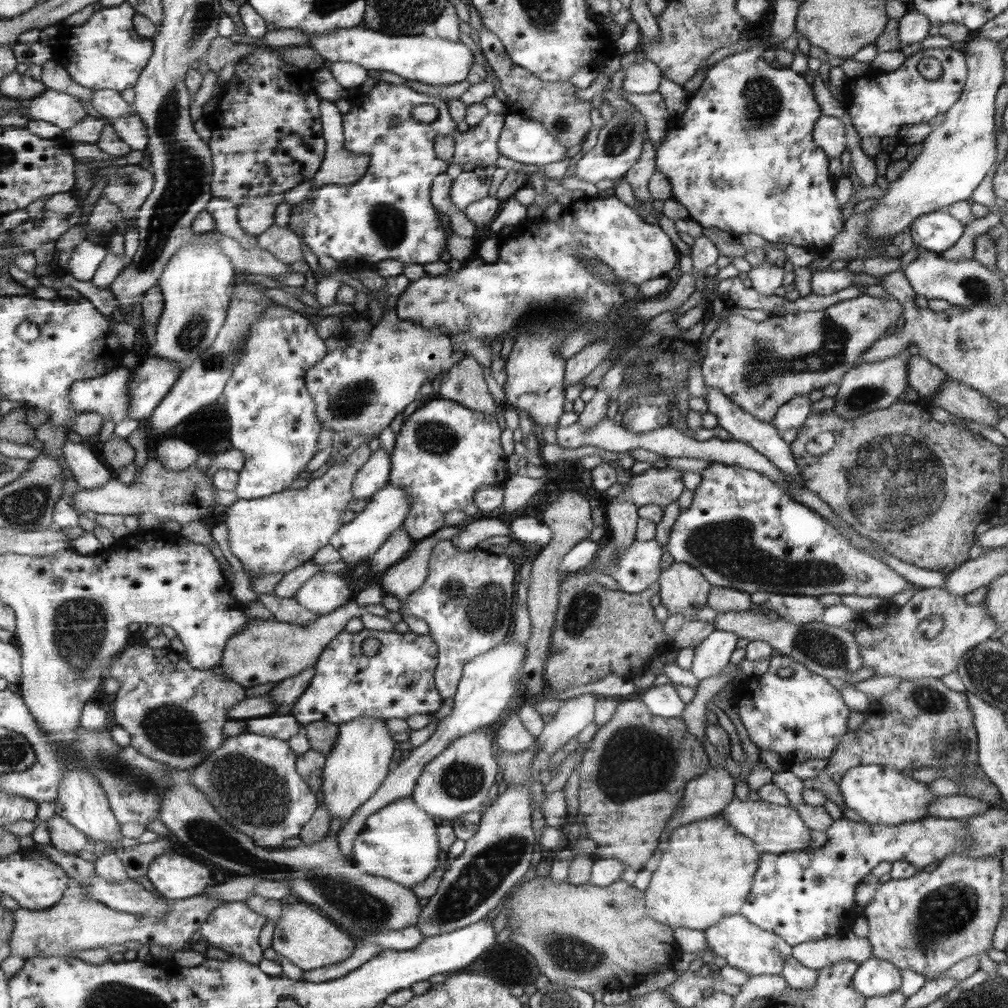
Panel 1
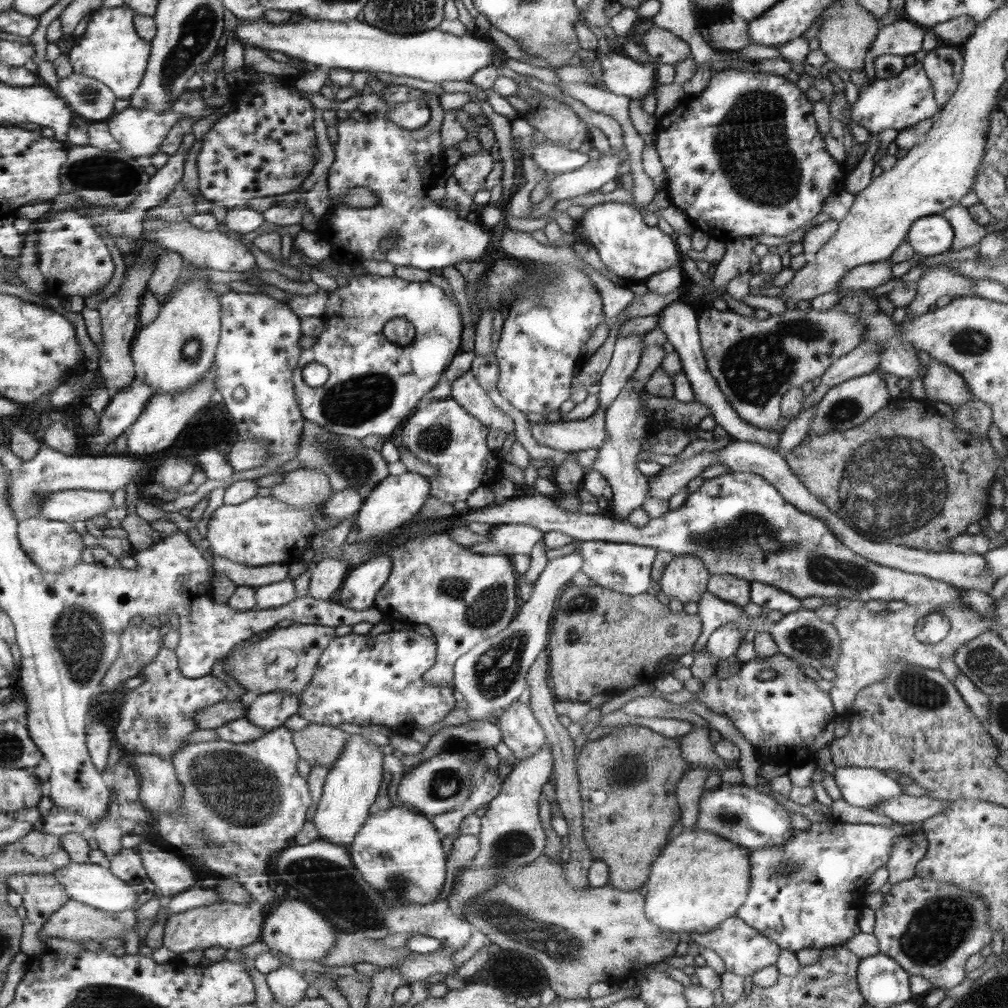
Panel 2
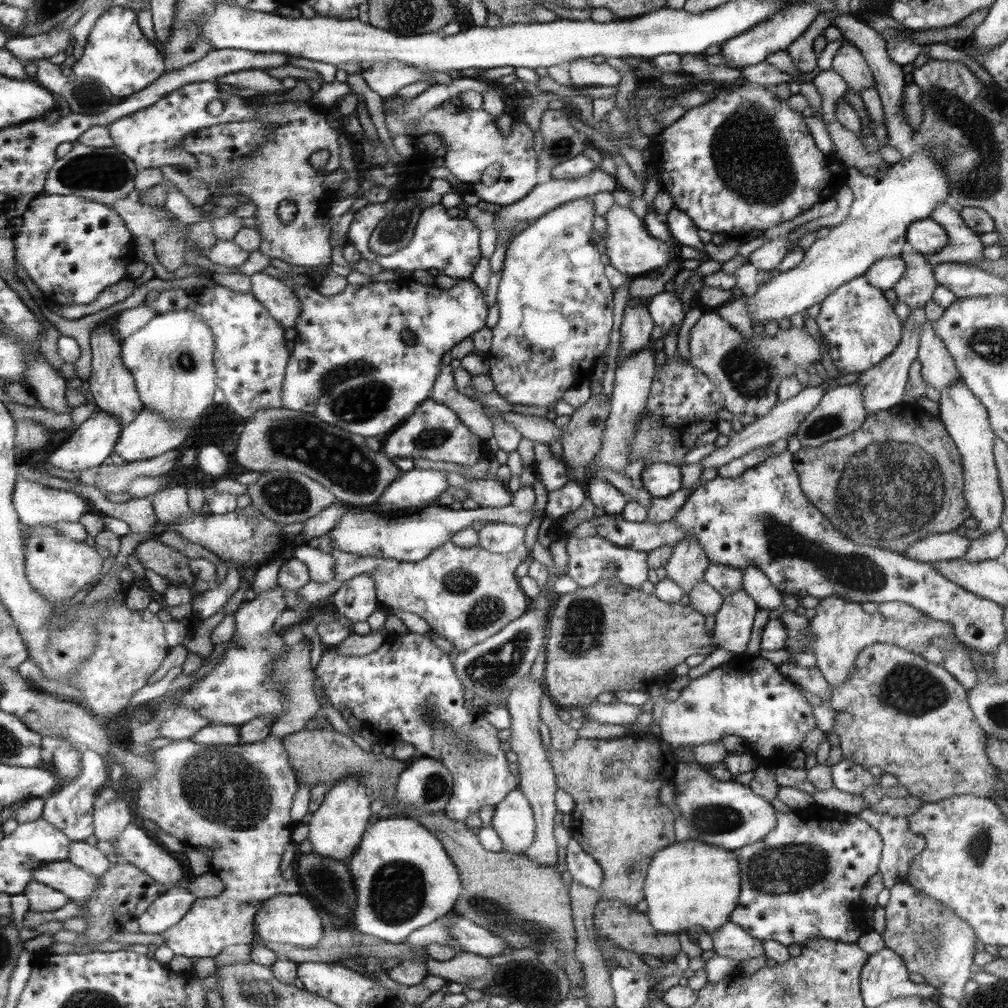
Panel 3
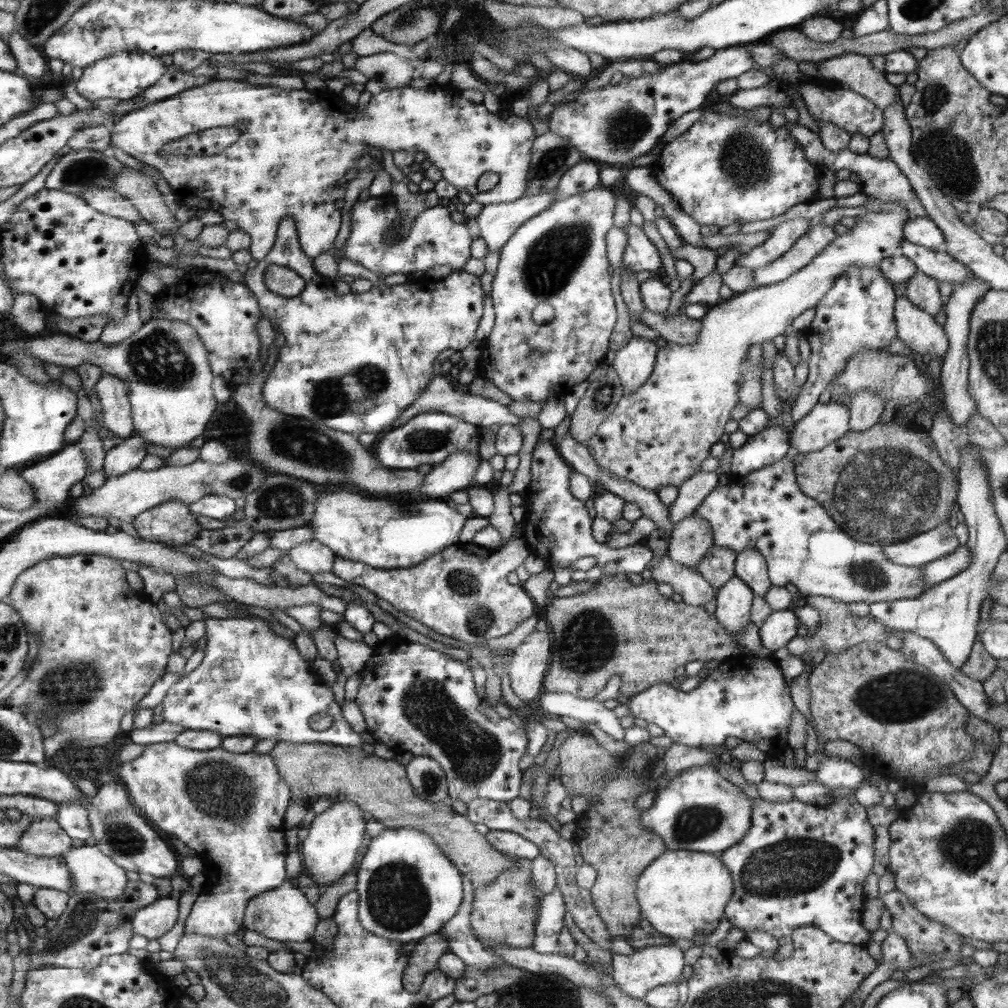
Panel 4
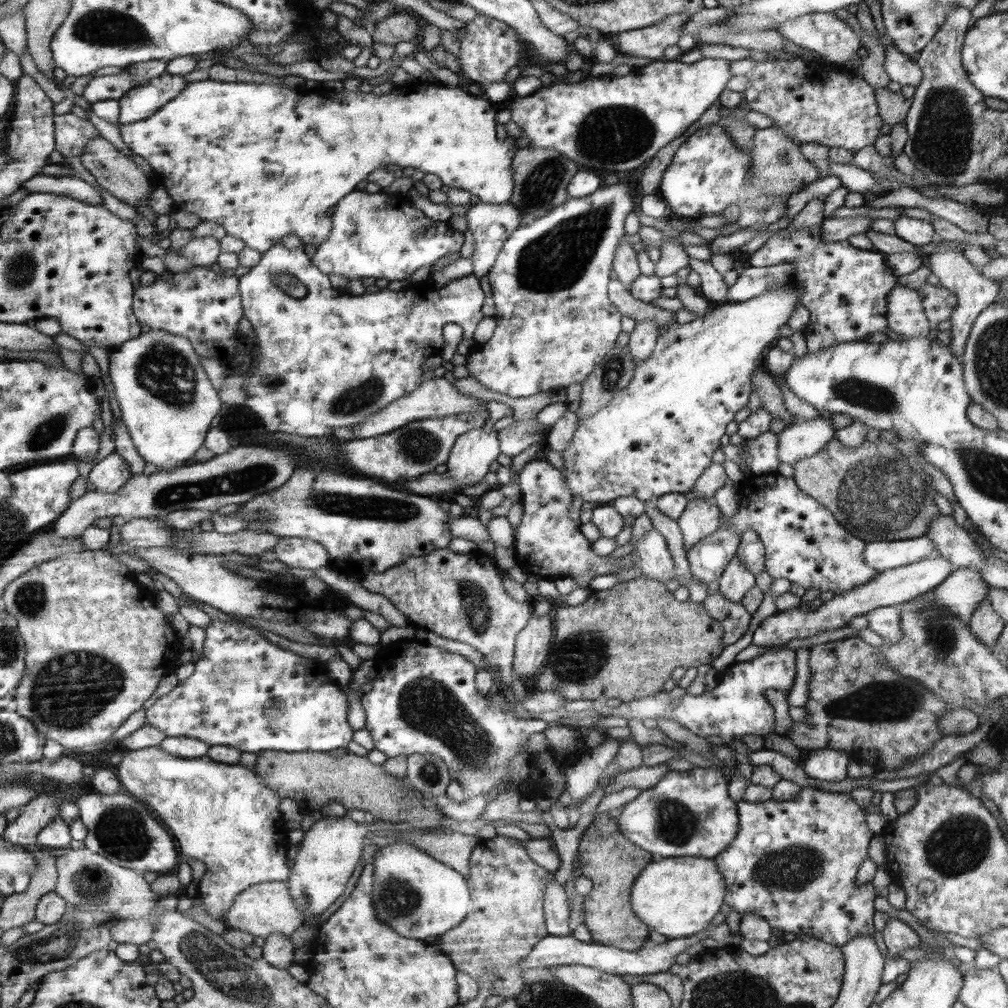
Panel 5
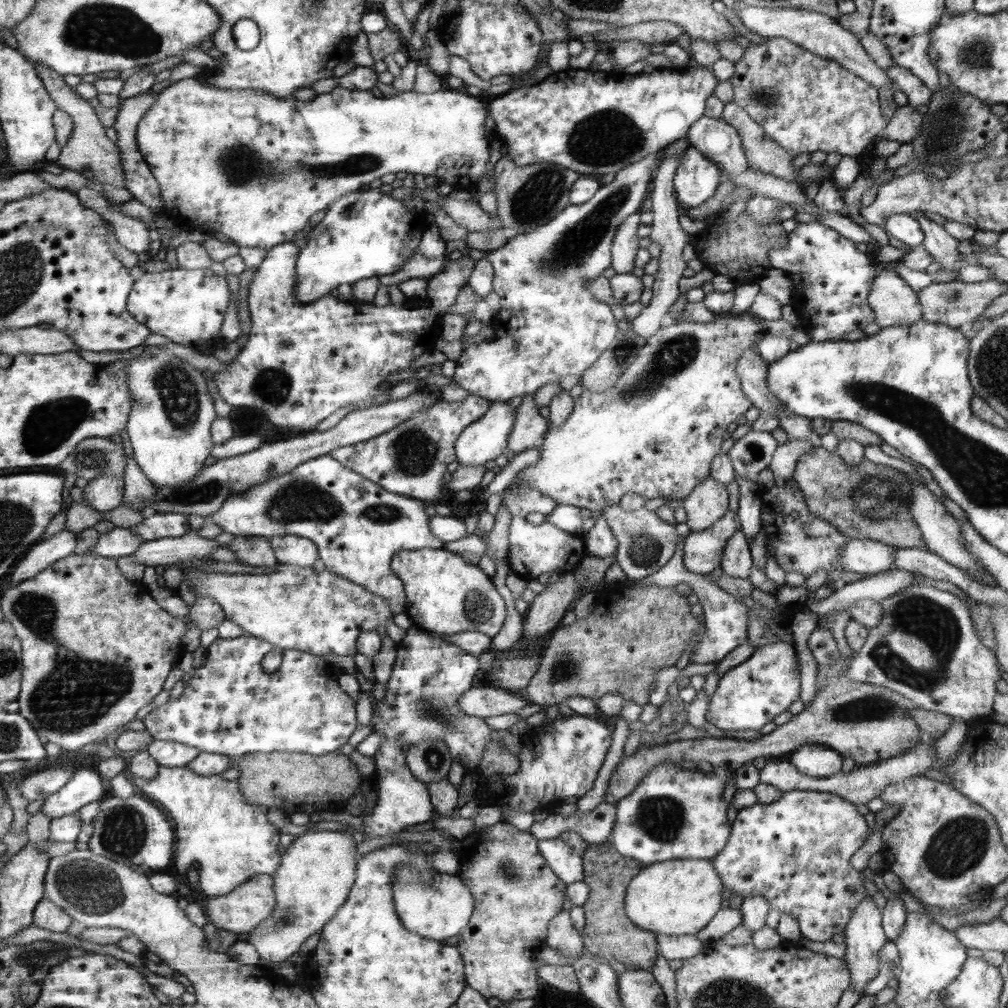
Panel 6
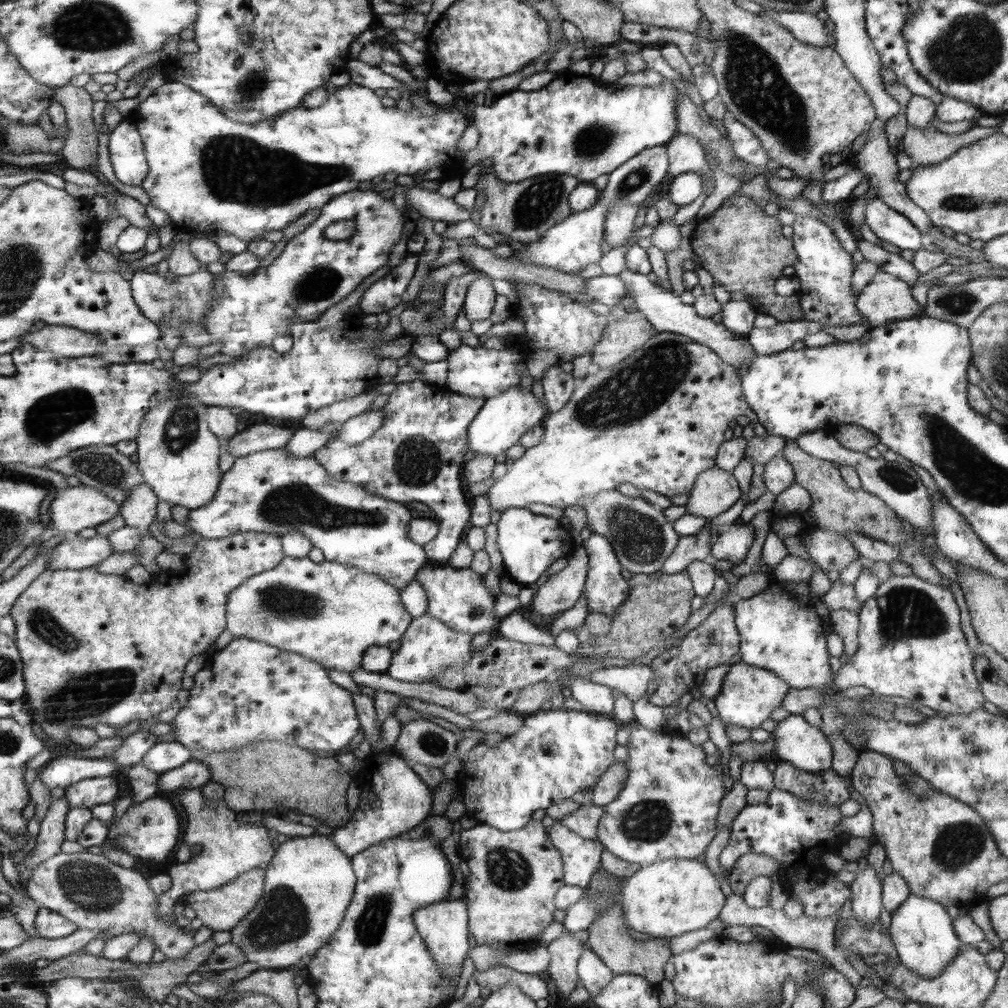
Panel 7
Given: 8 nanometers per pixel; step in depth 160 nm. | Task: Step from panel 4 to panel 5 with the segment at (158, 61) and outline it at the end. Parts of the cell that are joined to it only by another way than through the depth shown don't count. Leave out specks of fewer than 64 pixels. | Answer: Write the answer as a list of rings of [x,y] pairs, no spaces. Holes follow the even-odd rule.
[[[128,67],[113,76],[102,76],[88,82],[82,97],[89,103],[100,100],[120,100],[133,89],[134,80],[130,80]]]

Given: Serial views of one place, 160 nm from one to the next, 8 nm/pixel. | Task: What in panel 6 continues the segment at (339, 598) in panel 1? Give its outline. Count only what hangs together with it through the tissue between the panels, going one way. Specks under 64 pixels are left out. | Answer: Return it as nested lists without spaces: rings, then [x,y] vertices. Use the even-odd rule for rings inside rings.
[[[284,535],[269,538],[269,541],[277,554],[278,563],[281,564],[312,567],[320,556],[317,544],[306,537]]]

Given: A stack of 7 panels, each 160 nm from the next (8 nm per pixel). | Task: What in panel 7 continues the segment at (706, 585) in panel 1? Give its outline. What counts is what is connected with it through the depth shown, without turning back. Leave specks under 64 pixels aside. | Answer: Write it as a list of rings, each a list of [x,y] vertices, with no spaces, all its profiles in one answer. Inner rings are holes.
[[[715,465],[699,475],[685,507],[688,514],[710,521],[732,508],[741,495],[737,477]]]

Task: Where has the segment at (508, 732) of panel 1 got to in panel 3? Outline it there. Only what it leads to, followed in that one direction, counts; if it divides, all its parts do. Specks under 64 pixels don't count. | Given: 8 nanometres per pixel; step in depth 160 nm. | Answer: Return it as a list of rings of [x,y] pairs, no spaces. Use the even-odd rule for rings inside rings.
[[[531,673],[527,674],[518,686],[515,686],[508,696],[508,712],[510,714],[510,738],[505,742],[506,750],[510,750],[515,758],[518,767],[521,783],[519,787],[530,801],[533,815],[536,821],[536,832],[534,843],[525,852],[527,857],[538,864],[555,866],[558,860],[558,845],[554,836],[554,816],[558,814],[558,809],[554,804],[554,794],[557,788],[557,780],[553,766],[547,759],[547,750],[542,745],[542,735],[540,735],[540,702],[542,702],[542,683],[540,680],[531,678]]]

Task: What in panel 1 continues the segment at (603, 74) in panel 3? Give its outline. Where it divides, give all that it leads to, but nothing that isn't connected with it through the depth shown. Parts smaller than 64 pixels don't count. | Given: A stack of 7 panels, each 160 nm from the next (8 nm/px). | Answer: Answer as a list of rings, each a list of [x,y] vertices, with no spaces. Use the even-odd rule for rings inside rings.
[[[649,60],[641,64],[633,62],[626,67],[621,90],[630,94],[652,94],[661,87],[662,76],[661,68]]]

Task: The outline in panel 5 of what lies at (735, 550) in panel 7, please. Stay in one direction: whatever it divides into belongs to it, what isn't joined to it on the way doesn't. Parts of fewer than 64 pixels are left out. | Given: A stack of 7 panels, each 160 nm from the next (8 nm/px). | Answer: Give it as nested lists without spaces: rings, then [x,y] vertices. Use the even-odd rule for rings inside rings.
[[[734,555],[730,564],[724,569],[724,573],[720,575],[718,584],[720,594],[734,603],[740,603],[746,597],[746,593],[756,586],[754,575],[748,571],[742,558],[737,555]]]

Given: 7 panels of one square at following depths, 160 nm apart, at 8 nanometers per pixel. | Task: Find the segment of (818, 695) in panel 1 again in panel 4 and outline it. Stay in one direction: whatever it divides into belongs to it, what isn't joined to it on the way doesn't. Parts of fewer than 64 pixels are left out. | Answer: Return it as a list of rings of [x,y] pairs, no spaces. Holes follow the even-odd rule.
[[[738,652],[720,662],[705,679],[701,679],[698,686],[691,692],[682,692],[668,683],[658,683],[647,688],[630,700],[630,715],[639,717],[650,724],[660,726],[664,735],[674,743],[689,747],[720,746],[726,738],[752,742],[762,752],[770,754],[770,750],[784,750],[787,747],[789,726],[792,722],[794,705],[789,693],[784,673],[780,670],[776,660],[759,658],[745,652]]]

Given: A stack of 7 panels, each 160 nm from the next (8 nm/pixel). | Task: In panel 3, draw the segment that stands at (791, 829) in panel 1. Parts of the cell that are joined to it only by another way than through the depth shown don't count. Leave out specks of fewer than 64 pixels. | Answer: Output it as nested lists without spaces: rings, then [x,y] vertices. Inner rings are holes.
[[[694,762],[677,763],[675,771],[676,808],[680,815],[675,822],[678,842],[700,840],[718,848],[737,851],[754,843],[777,828],[778,812],[769,800],[758,796],[748,785],[716,780],[705,768]]]

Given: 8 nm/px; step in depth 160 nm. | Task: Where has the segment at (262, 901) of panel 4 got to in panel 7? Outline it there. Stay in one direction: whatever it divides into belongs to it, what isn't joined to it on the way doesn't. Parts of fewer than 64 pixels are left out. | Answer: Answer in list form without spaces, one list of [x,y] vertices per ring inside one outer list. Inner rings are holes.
[[[262,869],[250,870],[217,890],[192,892],[186,895],[183,900],[185,905],[192,906],[197,914],[196,920],[201,920],[204,926],[213,931],[224,930],[226,932],[226,930],[233,930],[252,910],[255,910],[259,900],[265,894],[265,883],[265,872]]]

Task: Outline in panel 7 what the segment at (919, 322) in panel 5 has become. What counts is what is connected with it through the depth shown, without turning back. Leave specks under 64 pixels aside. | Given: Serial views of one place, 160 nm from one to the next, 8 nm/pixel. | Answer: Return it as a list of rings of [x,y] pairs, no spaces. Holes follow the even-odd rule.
[[[880,271],[856,297],[856,306],[872,327],[881,327],[892,321],[909,319],[919,314],[919,304],[912,296],[911,285],[892,274]]]

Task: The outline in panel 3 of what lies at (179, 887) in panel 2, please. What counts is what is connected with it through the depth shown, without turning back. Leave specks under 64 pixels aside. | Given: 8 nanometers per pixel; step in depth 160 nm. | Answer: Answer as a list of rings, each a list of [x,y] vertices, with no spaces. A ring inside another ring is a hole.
[[[130,823],[118,834],[118,839],[110,844],[120,859],[131,862],[164,888],[174,886],[184,878],[184,868],[180,866],[180,862],[142,828],[134,826],[134,823]]]

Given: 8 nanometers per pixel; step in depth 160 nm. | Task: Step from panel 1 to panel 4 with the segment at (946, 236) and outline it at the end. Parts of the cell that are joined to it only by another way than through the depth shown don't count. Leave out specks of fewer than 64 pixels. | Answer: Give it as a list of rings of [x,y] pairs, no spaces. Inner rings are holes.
[[[911,217],[902,228],[903,239],[932,250],[943,249],[945,238],[940,228],[928,218]]]

